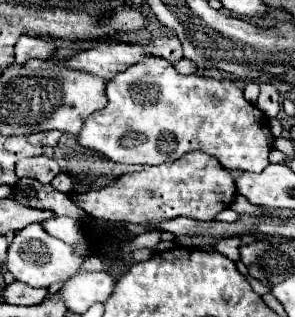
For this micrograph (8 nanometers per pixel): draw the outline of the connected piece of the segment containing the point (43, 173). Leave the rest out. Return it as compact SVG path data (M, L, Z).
M40 155L40 157L30 157L22 159L16 163L16 175L18 177L30 177L40 181L42 185L48 185L56 175L60 173L60 167L54 159Z

